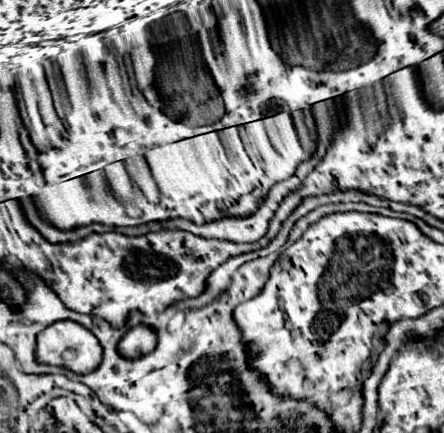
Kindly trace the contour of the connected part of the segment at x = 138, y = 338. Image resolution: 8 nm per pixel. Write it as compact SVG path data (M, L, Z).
M134 326L134 328L130 328L122 336L122 340L118 344L120 356L130 358L130 360L140 358L138 354L142 354L142 356L150 354L154 348L156 348L156 332L152 328L148 328L148 326Z

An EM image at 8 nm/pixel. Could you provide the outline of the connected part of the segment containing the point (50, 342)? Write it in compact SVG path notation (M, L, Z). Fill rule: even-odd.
M62 320L62 322L56 322L56 324L48 326L46 330L42 330L40 336L36 338L36 360L40 360L40 364L68 368L74 374L88 374L88 372L98 368L98 364L102 360L102 346L96 340L96 336L90 330L86 330L84 326L80 326L76 322L70 322L70 320ZM68 348L72 348L76 352L74 360L62 358L64 350L68 350Z

